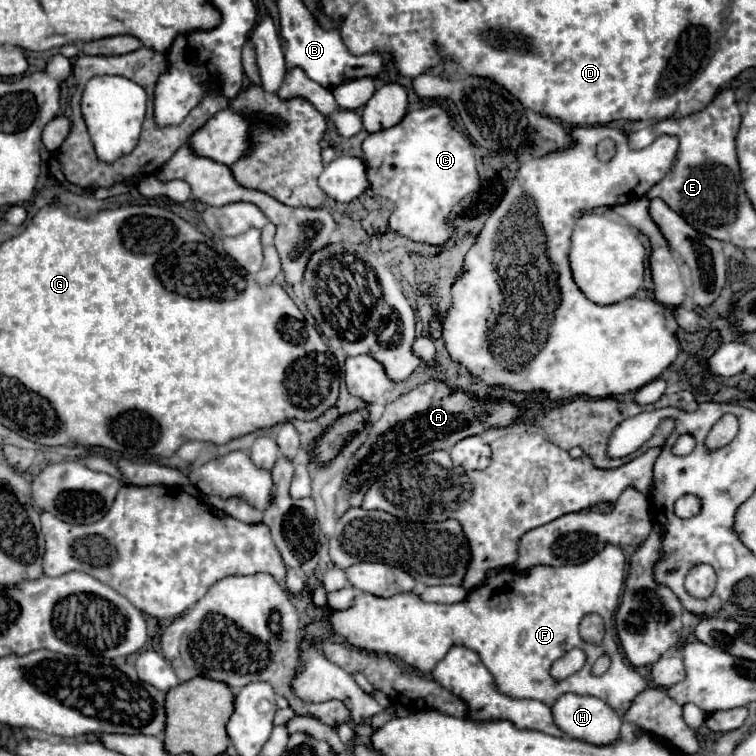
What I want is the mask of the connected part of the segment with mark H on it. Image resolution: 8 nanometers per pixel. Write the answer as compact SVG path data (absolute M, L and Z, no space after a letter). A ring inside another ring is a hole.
M562 694L552 704L552 716L556 726L570 738L586 740L590 744L610 744L610 740L618 740L622 718L600 698L594 696L578 696L578 694Z

